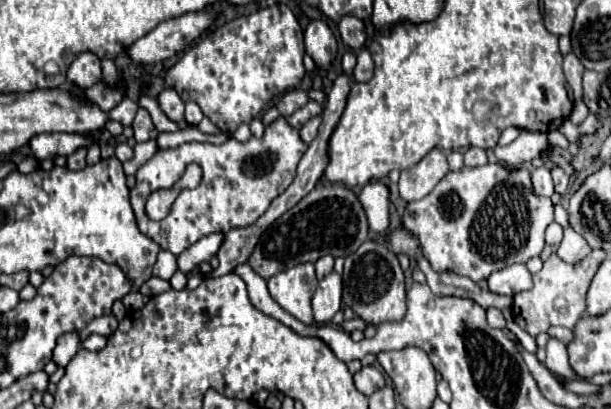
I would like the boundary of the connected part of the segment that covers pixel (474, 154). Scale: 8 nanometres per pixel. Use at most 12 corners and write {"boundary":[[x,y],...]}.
{"boundary":[[479,147],[465,151],[467,167],[487,165],[487,151]]}

